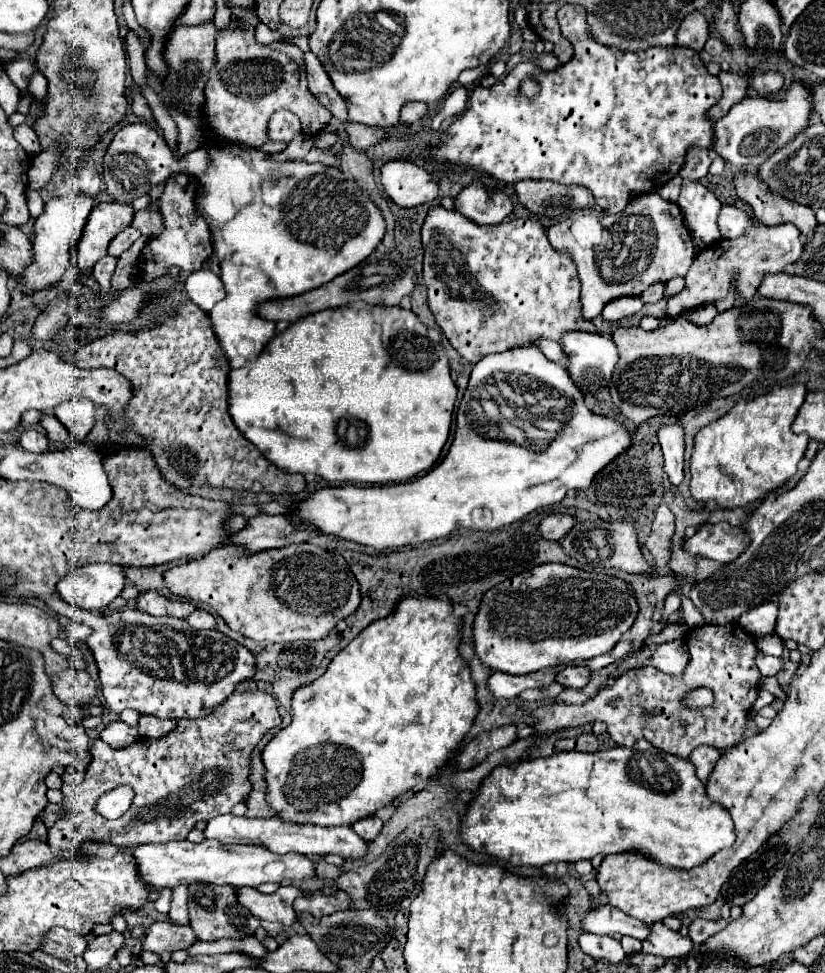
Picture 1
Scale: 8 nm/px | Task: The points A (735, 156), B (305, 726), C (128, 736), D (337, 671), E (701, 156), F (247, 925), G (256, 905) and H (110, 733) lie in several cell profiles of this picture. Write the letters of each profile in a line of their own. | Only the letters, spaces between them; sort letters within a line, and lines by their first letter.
A
B D
C H
E
F
G

